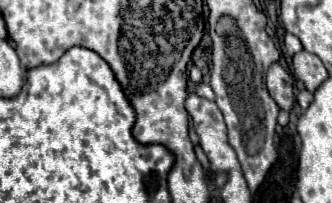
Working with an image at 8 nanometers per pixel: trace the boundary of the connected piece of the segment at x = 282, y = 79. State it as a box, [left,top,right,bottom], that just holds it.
[266,62,296,110]

